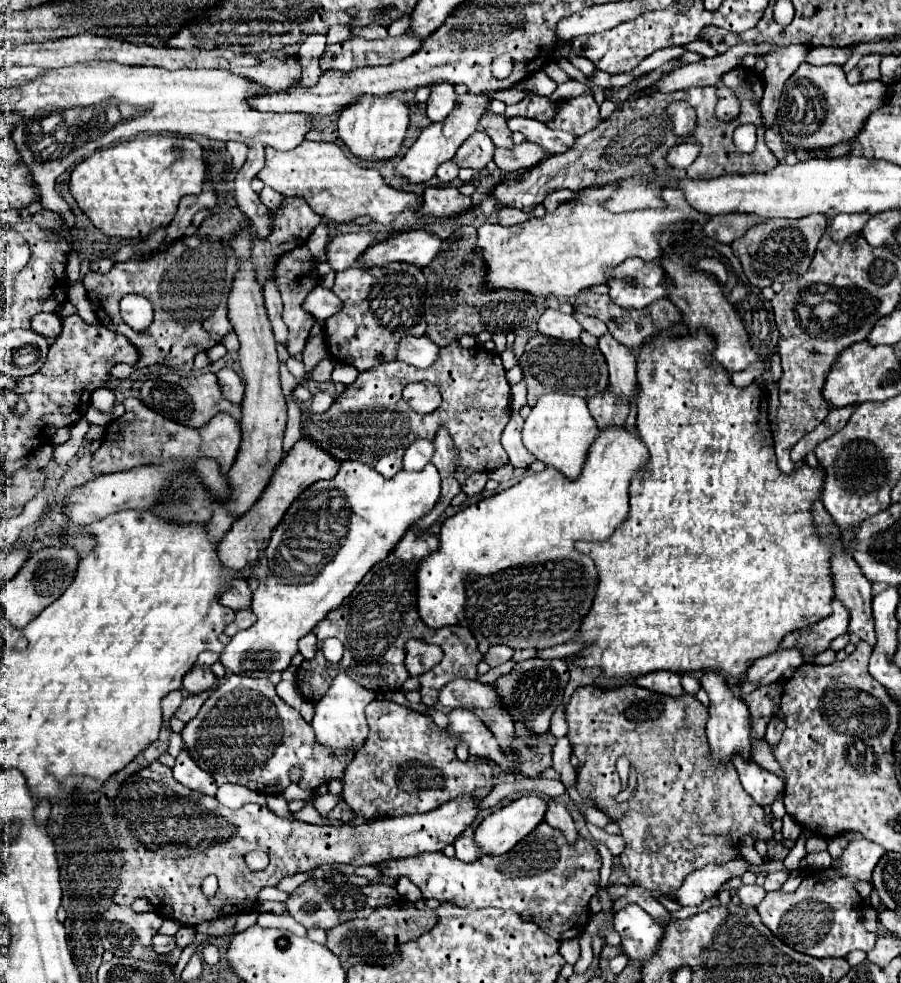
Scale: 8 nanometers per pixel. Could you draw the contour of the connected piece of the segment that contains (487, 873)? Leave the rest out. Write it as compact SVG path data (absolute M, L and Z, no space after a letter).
M540 823L526 839L522 839L512 851L504 855L484 855L478 861L464 863L456 857L446 857L444 853L426 853L426 855L416 855L410 859L396 859L396 861L386 861L380 863L382 873L386 877L408 877L412 883L418 885L422 891L424 899L438 899L438 901L450 901L460 907L476 909L476 907L500 907L500 909L512 909L518 913L528 911L534 917L534 923L542 927L548 935L552 935L558 941L566 939L576 939L586 931L586 925L590 921L590 911L588 903L594 897L598 885L600 885L600 855L594 849L592 841L578 837L576 845L570 847L566 839L562 839L560 831L554 831L548 827L548 823Z

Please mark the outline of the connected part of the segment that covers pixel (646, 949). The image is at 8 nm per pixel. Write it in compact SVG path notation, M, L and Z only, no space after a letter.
M628 903L614 913L614 929L622 937L624 955L640 965L654 959L664 937L664 925L656 923L654 917L636 903Z

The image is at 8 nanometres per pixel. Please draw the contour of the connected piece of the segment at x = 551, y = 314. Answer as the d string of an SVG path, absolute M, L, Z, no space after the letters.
M546 309L538 319L538 331L546 337L576 341L584 329L572 315L564 315L558 309Z

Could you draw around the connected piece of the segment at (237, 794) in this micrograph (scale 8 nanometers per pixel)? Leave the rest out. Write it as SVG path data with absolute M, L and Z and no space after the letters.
M224 783L224 785L220 785L216 797L218 797L224 805L228 805L228 807L232 807L232 809L238 809L238 807L242 807L242 805L246 805L246 803L266 805L266 797L264 797L262 793L256 793L256 791L248 789L248 787L236 785L236 783Z

